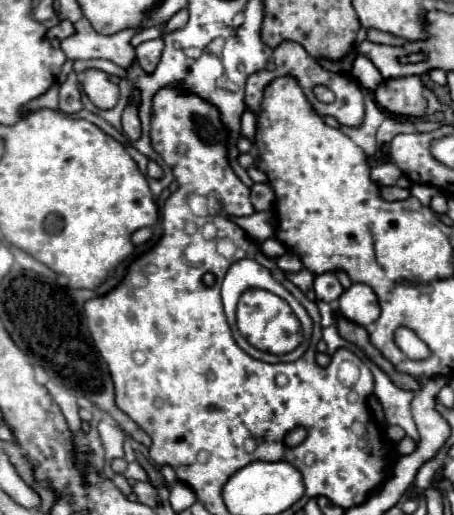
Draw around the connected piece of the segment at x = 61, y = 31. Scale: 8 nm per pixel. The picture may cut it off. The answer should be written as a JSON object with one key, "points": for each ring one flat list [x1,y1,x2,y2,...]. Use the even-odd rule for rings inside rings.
{"points":[[62,21,48,31,48,37,56,37,56,39,66,39,70,35,74,35,74,23,70,21]]}

